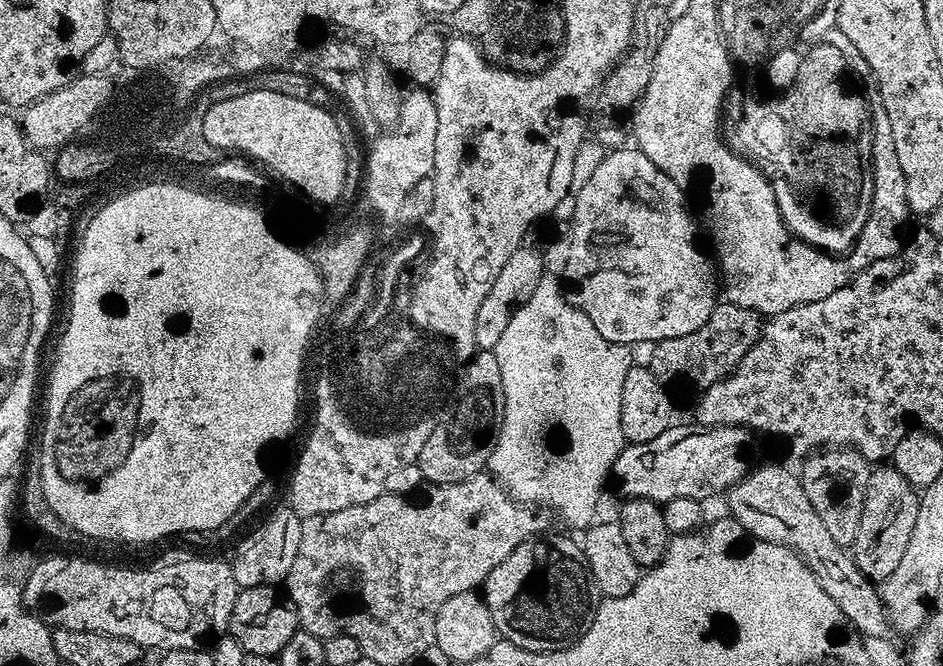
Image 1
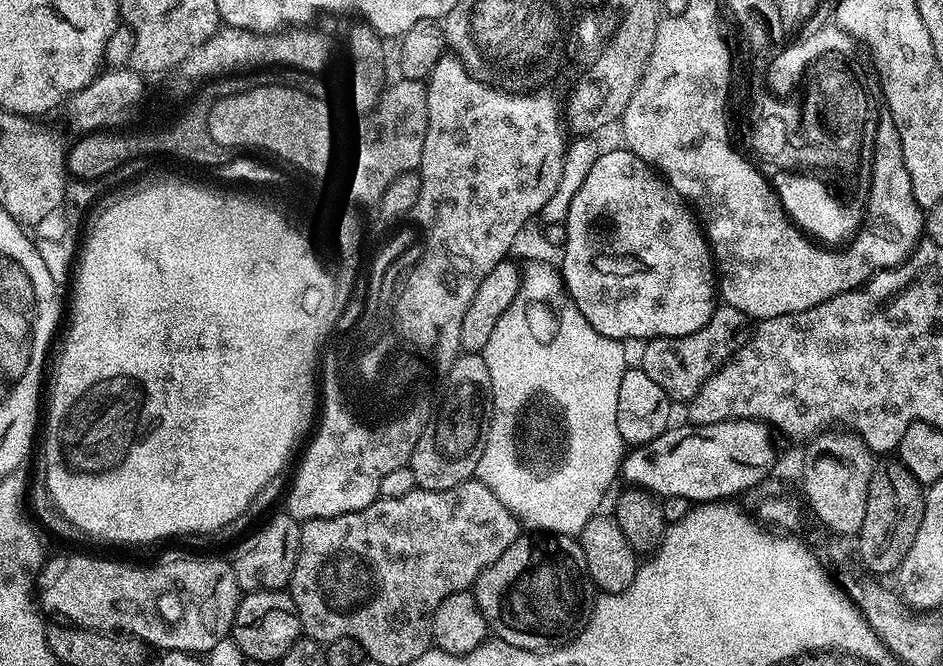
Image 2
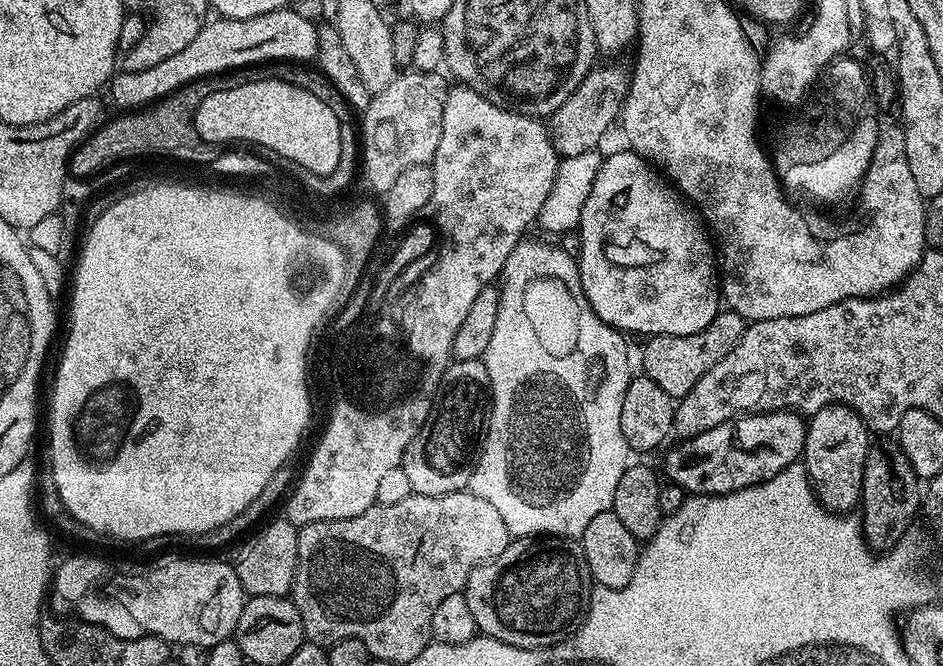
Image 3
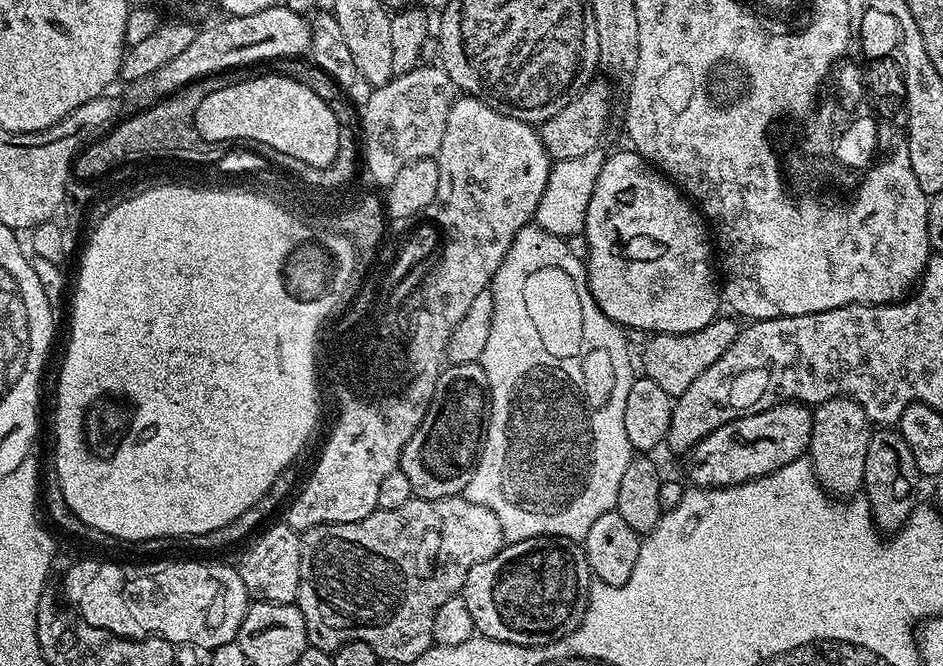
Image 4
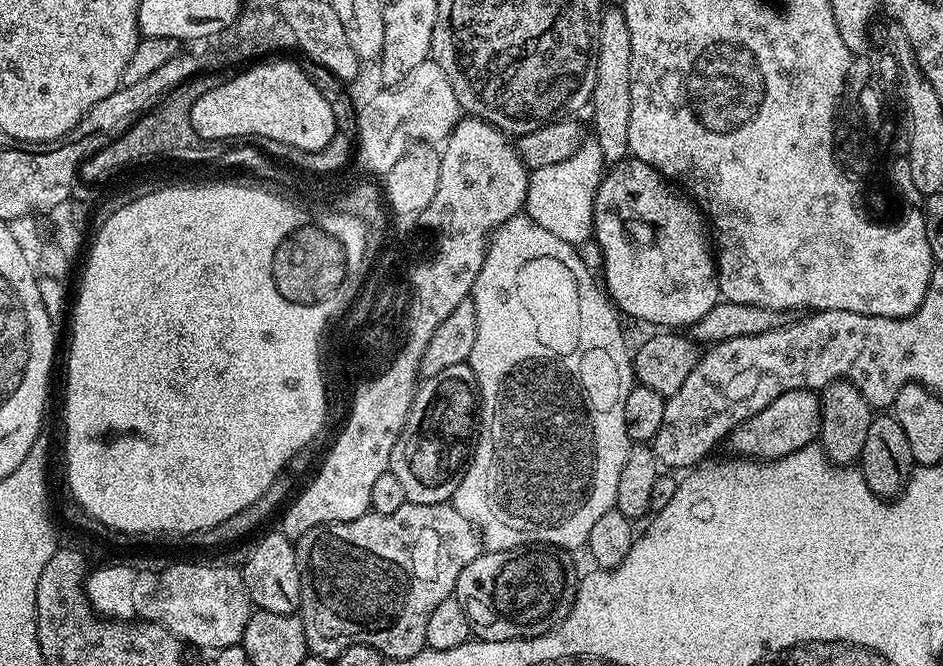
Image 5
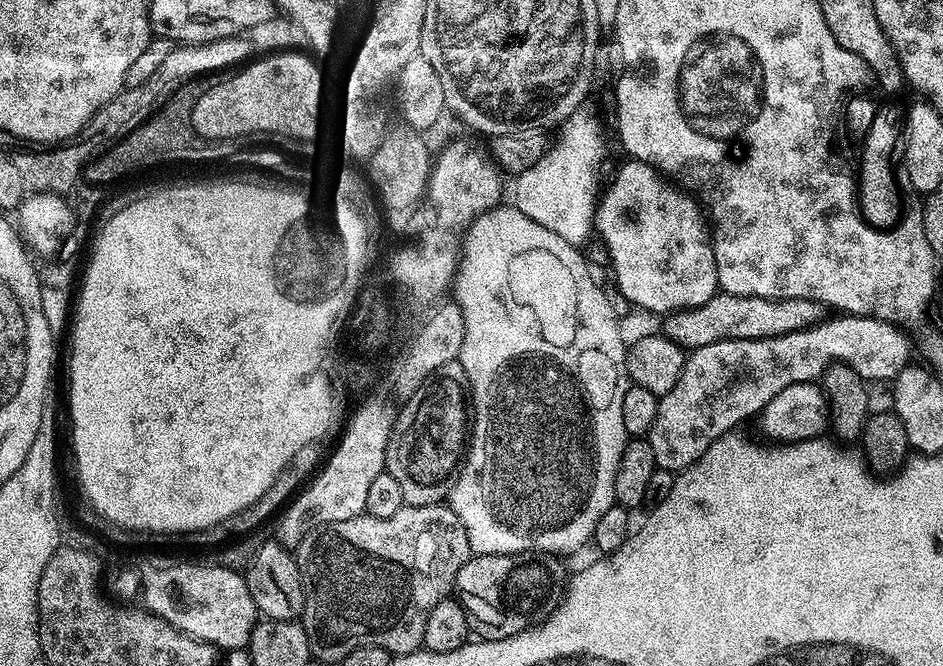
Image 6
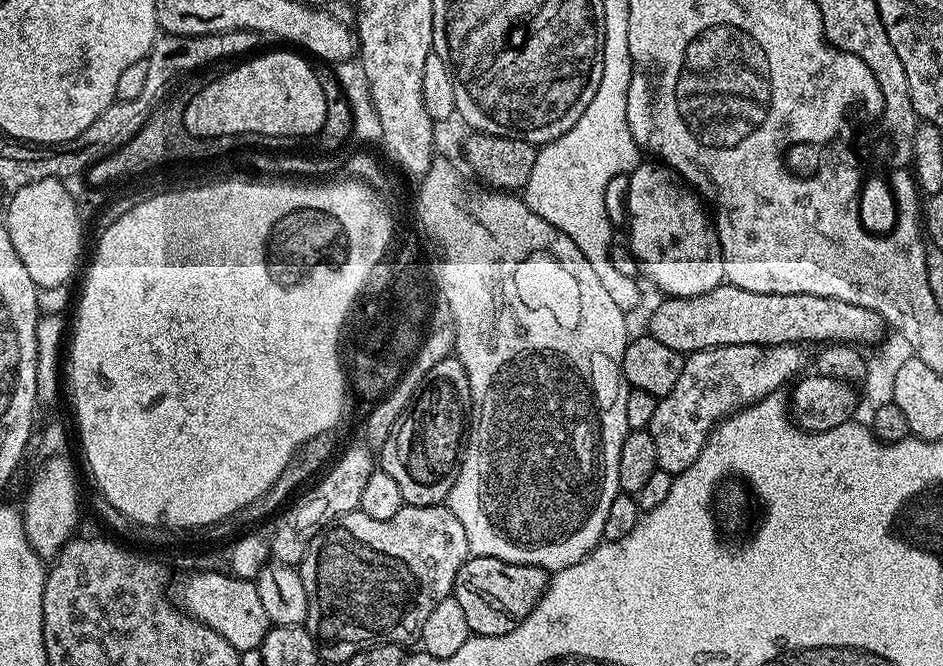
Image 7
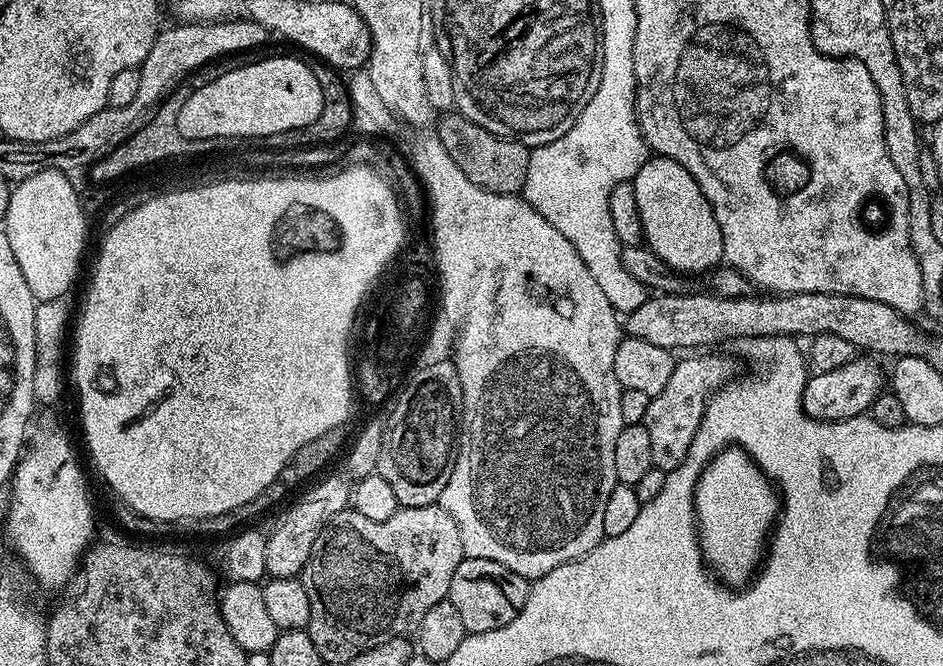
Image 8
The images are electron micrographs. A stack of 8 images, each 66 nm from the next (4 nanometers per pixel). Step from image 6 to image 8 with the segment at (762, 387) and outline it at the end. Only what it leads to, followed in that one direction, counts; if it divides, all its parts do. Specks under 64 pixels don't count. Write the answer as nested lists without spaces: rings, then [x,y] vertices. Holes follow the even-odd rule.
[[[688,354],[688,356],[683,360],[683,358],[677,359],[676,361],[676,369],[674,370],[674,374],[670,374],[669,381],[666,382],[666,387],[662,389],[657,396],[651,397],[648,401],[648,405],[646,406],[646,414],[643,418],[643,423],[646,426],[646,431],[650,434],[650,454],[652,455],[652,467],[660,468],[665,474],[672,471],[672,469],[678,467],[683,460],[686,458],[686,454],[690,450],[690,442],[694,442],[694,434],[698,430],[698,426],[702,422],[702,418],[704,417],[704,411],[706,410],[706,406],[708,405],[708,401],[713,392],[717,391],[725,383],[726,375],[724,376],[724,364],[719,360],[716,356],[702,356],[706,354]]]

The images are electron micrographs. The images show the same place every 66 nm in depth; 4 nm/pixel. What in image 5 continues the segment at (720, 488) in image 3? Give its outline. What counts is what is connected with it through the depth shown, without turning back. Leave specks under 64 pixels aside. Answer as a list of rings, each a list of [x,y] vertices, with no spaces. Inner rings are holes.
[[[803,388],[802,390],[790,390],[766,410],[762,410],[757,416],[752,416],[744,424],[740,424],[730,434],[732,448],[737,457],[755,458],[757,460],[777,460],[791,452],[802,450],[808,444],[816,444],[820,438],[820,398],[815,391]]]

